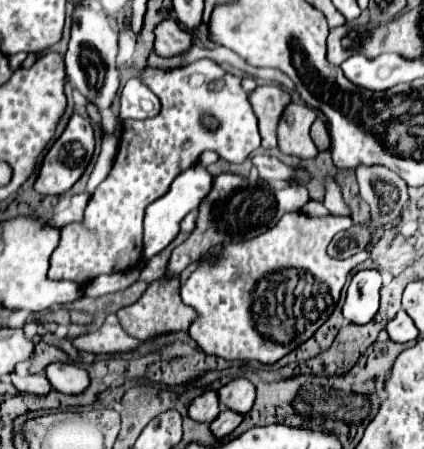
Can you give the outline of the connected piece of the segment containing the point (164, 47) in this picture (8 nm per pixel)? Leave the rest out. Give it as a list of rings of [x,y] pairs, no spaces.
[[[165,20],[155,28],[155,52],[161,58],[185,54],[193,46],[191,32],[183,30],[177,22]]]

